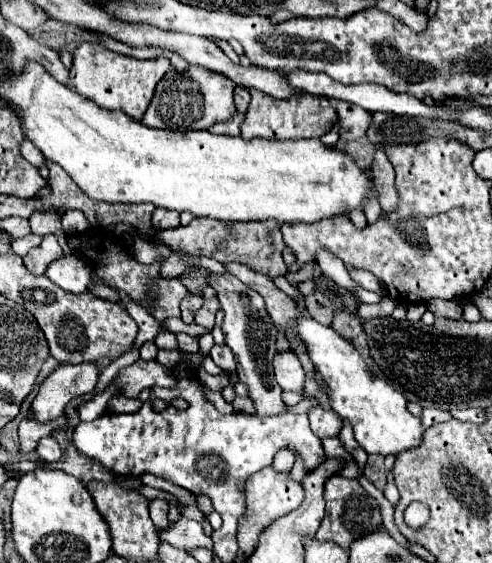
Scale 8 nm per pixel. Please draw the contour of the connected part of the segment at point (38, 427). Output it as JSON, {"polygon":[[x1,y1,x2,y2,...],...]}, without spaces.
{"polygon":[[27,416,19,424,19,442,21,442,21,446,31,446,31,450,33,450,43,436,49,436,53,430,57,430,61,426,65,426,65,416,61,416,59,420,55,420,51,424,37,424,37,422,33,422,33,418]]}

